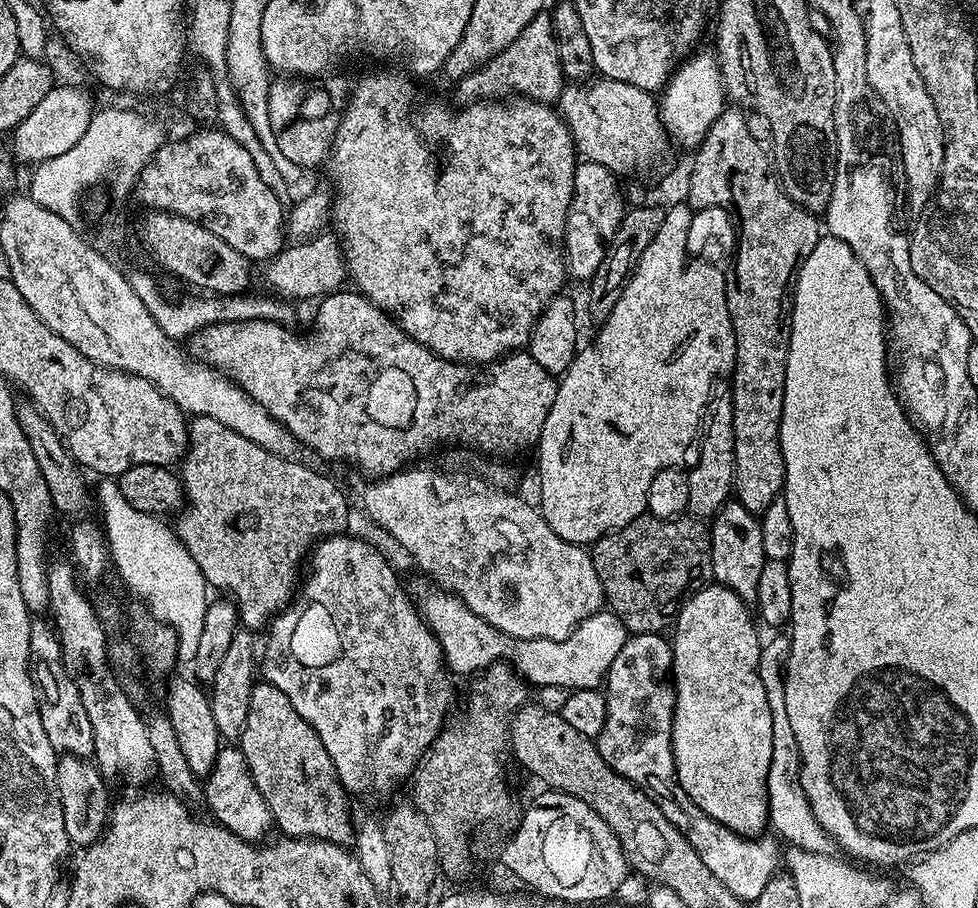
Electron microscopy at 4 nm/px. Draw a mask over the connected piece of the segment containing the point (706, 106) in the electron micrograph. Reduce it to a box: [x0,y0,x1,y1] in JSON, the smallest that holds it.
[659,51,726,150]

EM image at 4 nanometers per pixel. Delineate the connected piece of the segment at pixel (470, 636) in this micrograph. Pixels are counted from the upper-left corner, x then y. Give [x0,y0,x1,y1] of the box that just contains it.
[418,591,630,689]

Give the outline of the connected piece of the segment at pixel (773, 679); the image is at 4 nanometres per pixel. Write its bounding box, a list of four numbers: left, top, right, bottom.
[760,634,834,853]

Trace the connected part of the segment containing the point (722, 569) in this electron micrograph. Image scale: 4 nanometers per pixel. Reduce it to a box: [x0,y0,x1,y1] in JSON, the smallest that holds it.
[710,499,766,602]

